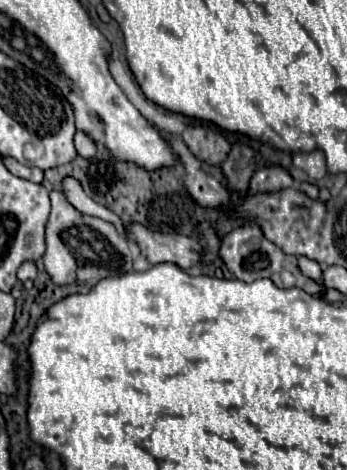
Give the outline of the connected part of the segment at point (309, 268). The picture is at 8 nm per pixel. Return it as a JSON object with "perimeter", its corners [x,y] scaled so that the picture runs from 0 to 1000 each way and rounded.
{"perimeter":[[[859,547],[859,564],[865,564],[865,577],[882,589],[893,589],[905,598],[922,598],[928,594],[928,572],[922,572],[922,564],[911,555],[899,555],[888,547]]]}

